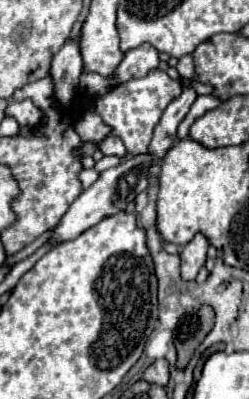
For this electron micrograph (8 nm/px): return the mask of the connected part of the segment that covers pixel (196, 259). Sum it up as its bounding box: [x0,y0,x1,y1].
[180,233,208,281]

